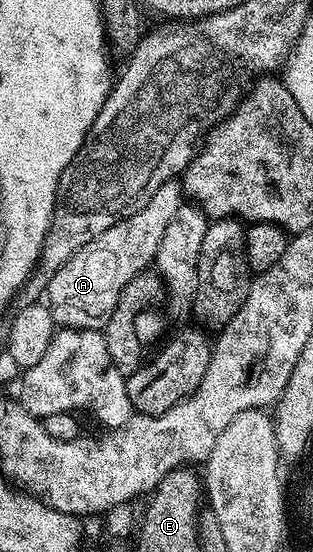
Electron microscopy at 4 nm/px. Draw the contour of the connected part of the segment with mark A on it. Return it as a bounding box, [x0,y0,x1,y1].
[45,181,185,331]

